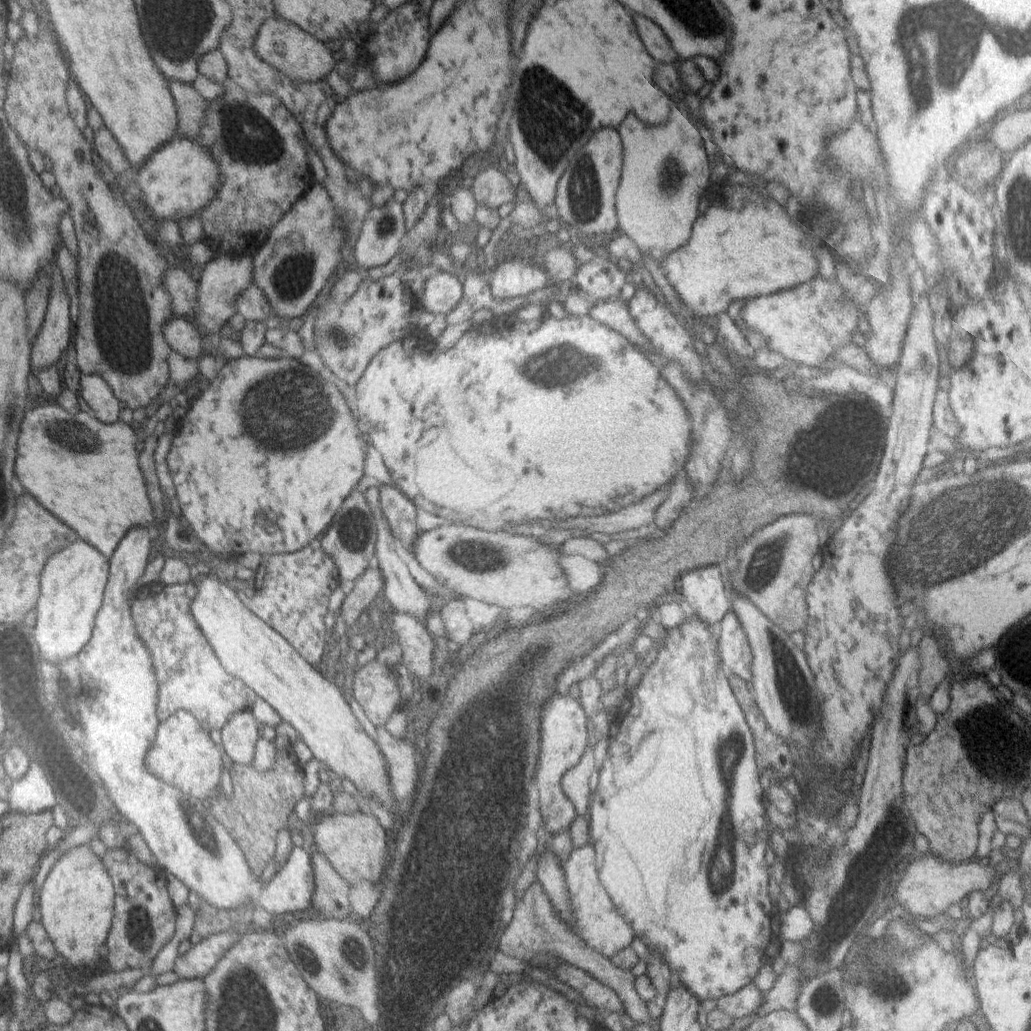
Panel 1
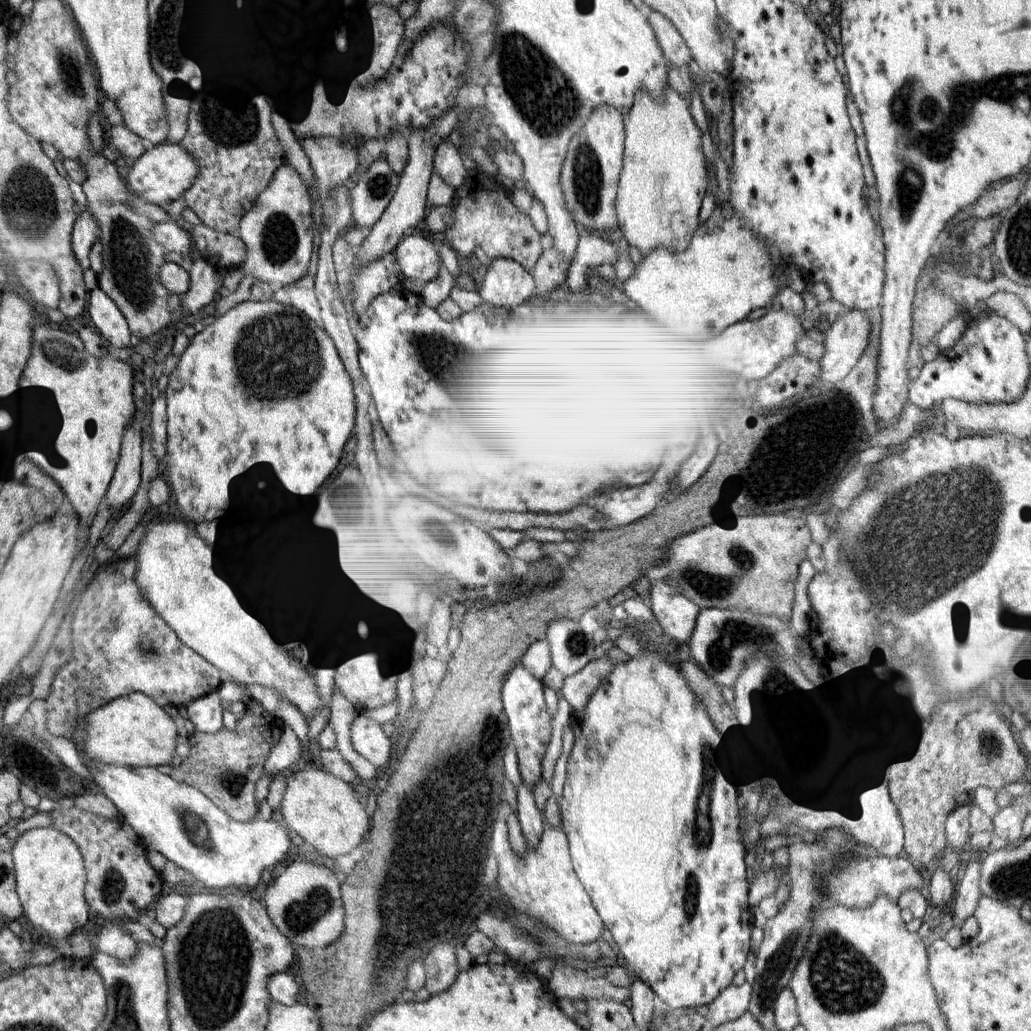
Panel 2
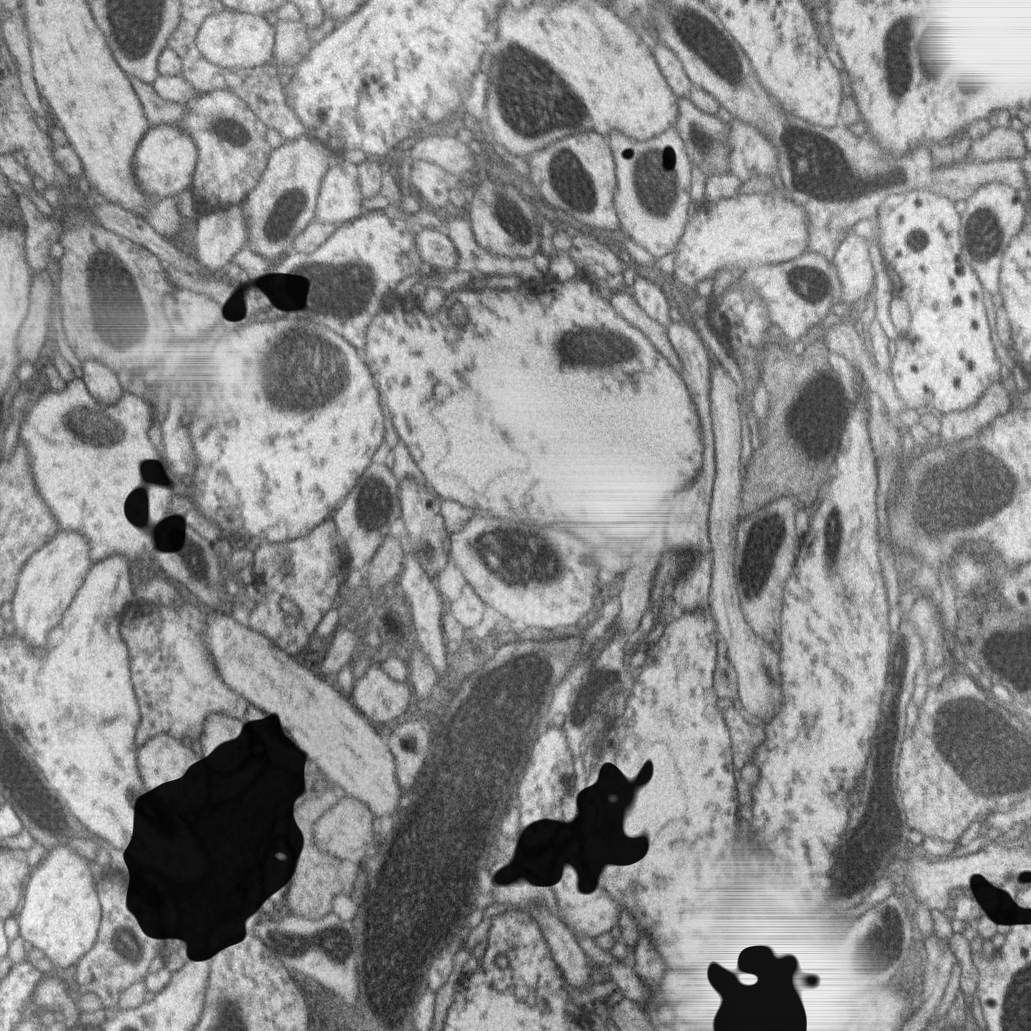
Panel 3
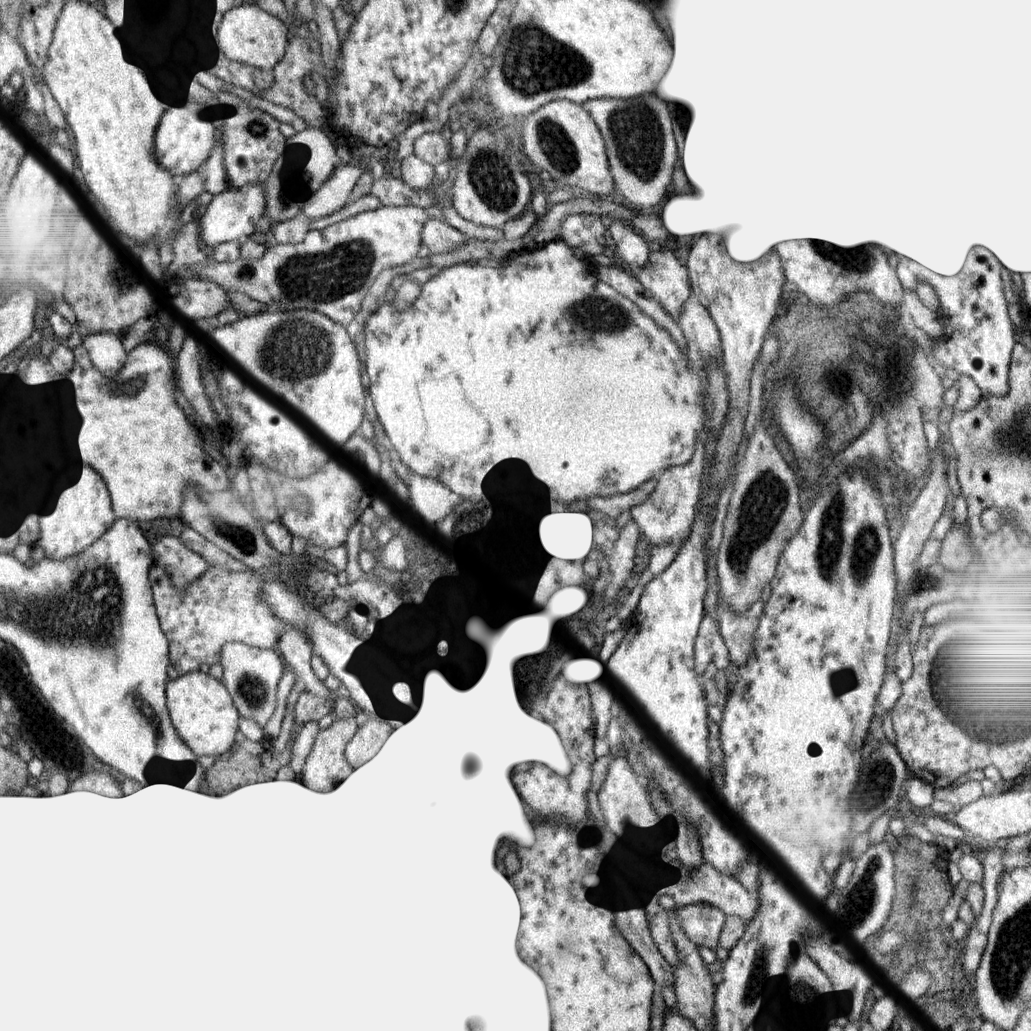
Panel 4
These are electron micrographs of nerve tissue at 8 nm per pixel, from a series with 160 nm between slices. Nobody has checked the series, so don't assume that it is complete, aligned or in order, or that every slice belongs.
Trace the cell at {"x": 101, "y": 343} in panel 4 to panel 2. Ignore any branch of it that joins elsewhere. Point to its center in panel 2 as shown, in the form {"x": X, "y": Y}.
{"x": 105, "y": 313}

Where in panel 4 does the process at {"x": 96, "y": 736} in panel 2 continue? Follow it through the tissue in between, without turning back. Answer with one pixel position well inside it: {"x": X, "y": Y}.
{"x": 201, "y": 709}

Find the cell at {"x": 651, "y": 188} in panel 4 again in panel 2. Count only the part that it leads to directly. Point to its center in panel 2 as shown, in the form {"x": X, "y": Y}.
{"x": 665, "y": 173}

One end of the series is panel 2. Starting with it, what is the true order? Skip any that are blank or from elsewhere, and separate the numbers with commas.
2, 1, 3, 4

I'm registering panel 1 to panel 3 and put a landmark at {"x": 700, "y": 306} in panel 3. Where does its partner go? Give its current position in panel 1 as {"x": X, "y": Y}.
{"x": 712, "y": 322}

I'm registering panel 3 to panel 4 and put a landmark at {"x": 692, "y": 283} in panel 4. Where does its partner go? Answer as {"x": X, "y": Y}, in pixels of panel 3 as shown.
{"x": 703, "y": 322}

